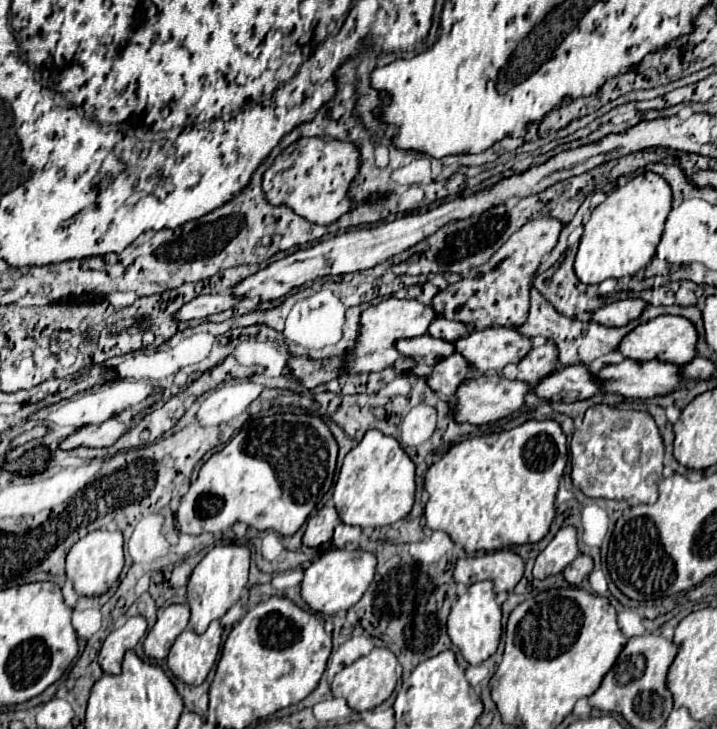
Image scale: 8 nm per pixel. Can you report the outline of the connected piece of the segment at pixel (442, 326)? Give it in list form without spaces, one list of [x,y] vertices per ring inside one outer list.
[[[436,318],[430,326],[430,336],[434,338],[446,338],[450,342],[458,340],[458,338],[464,338],[472,332],[472,328],[464,322],[452,322],[452,320],[446,320],[446,318]]]

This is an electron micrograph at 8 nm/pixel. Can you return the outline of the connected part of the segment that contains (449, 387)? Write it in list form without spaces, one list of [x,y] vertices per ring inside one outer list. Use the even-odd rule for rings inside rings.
[[[454,354],[454,358],[448,358],[446,362],[438,362],[434,366],[428,384],[440,398],[452,398],[456,394],[456,388],[466,382],[470,376],[470,364],[462,354]]]

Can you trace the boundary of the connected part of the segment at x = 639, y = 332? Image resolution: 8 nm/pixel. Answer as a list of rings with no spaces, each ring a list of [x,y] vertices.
[[[658,316],[642,326],[638,326],[636,330],[632,330],[620,344],[620,352],[626,358],[634,358],[640,362],[648,362],[648,360],[658,360],[658,362],[672,362],[672,364],[688,364],[694,360],[696,356],[696,342],[698,342],[698,330],[694,328],[694,324],[684,318],[684,316]]]

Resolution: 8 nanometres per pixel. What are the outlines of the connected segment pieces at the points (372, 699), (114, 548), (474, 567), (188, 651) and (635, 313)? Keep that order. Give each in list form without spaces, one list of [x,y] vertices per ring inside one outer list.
[[[374,648],[368,656],[358,658],[354,664],[346,666],[342,672],[338,672],[332,680],[332,694],[336,698],[344,698],[348,706],[356,712],[372,710],[380,706],[388,696],[394,692],[398,682],[398,660],[396,656],[386,648]]]
[[[94,530],[86,534],[86,538],[78,540],[78,546],[72,546],[68,558],[66,558],[66,576],[72,580],[74,590],[80,596],[100,596],[104,594],[120,576],[124,566],[124,554],[122,554],[122,532],[114,530]]]
[[[498,550],[492,554],[458,560],[454,568],[454,582],[470,586],[480,580],[492,580],[494,592],[512,592],[522,574],[524,560],[510,550]]]
[[[214,620],[204,634],[184,630],[168,654],[168,668],[172,674],[192,686],[206,680],[208,672],[216,662],[222,644],[222,626]]]
[[[626,298],[626,300],[618,300],[612,302],[600,310],[594,312],[594,322],[604,324],[604,326],[626,326],[632,320],[640,318],[640,314],[644,312],[646,302],[642,298]]]

